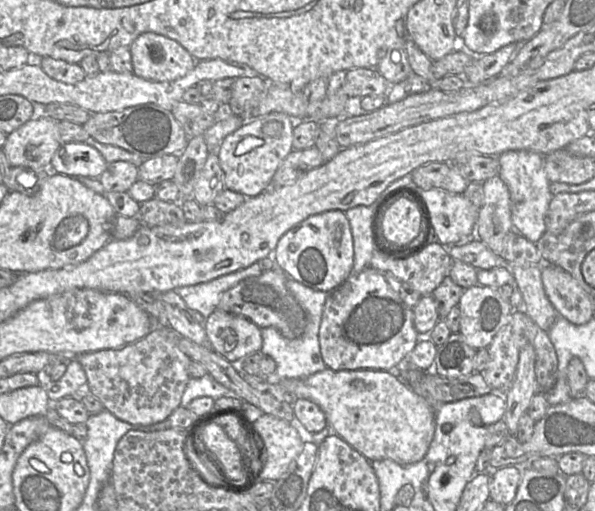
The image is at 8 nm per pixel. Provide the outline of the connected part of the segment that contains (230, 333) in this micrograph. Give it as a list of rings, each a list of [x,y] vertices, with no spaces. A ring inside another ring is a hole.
[[[216,309],[205,323],[210,348],[233,364],[261,350],[261,328],[249,319]]]

